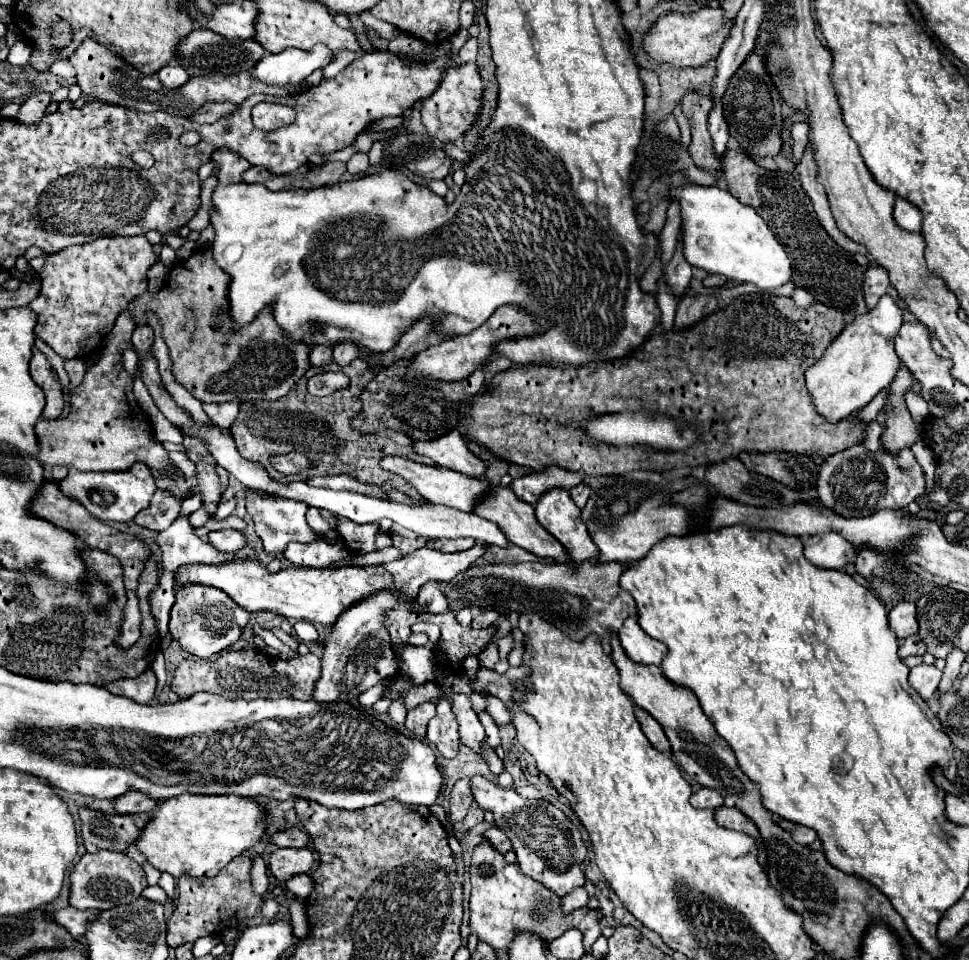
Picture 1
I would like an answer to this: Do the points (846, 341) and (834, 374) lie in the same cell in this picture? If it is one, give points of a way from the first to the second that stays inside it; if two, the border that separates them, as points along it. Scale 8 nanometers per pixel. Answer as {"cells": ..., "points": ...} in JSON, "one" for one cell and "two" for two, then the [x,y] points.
{"cells":"one","points":[[837,374]]}

